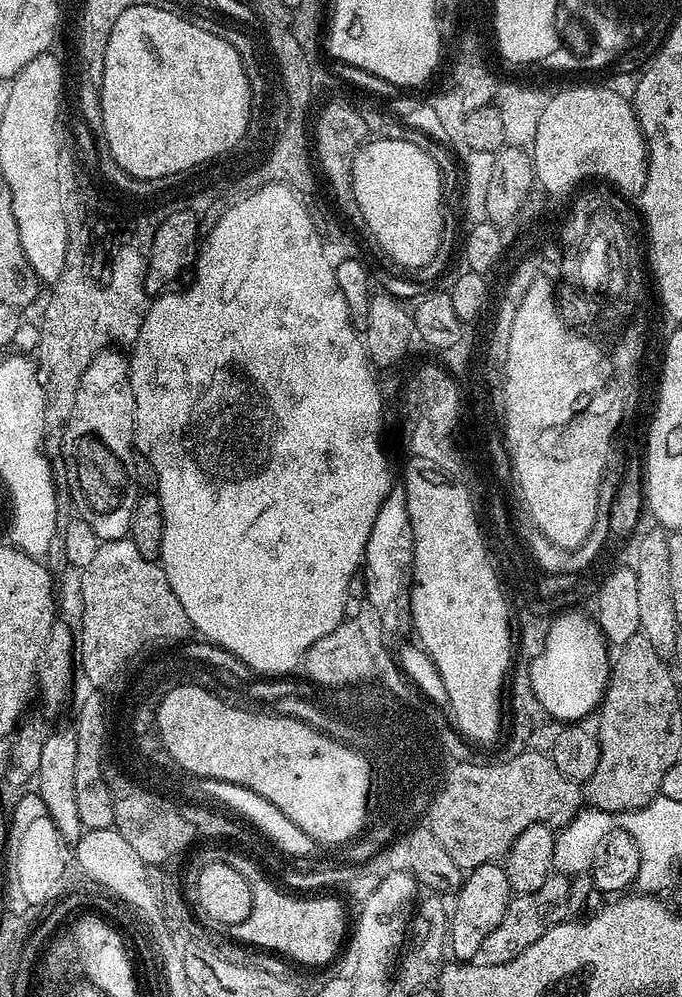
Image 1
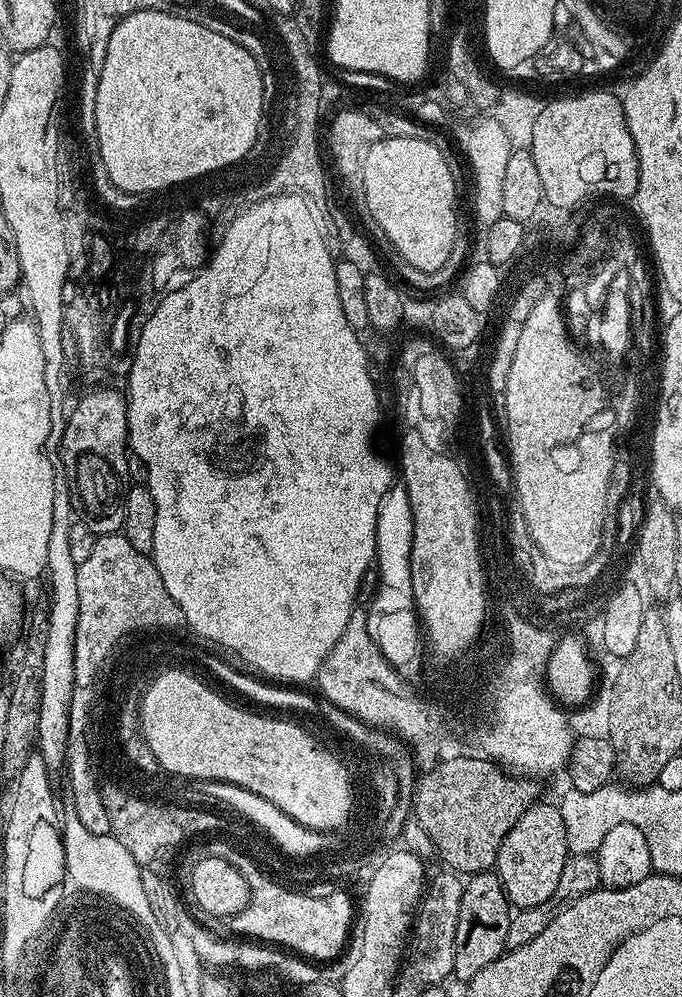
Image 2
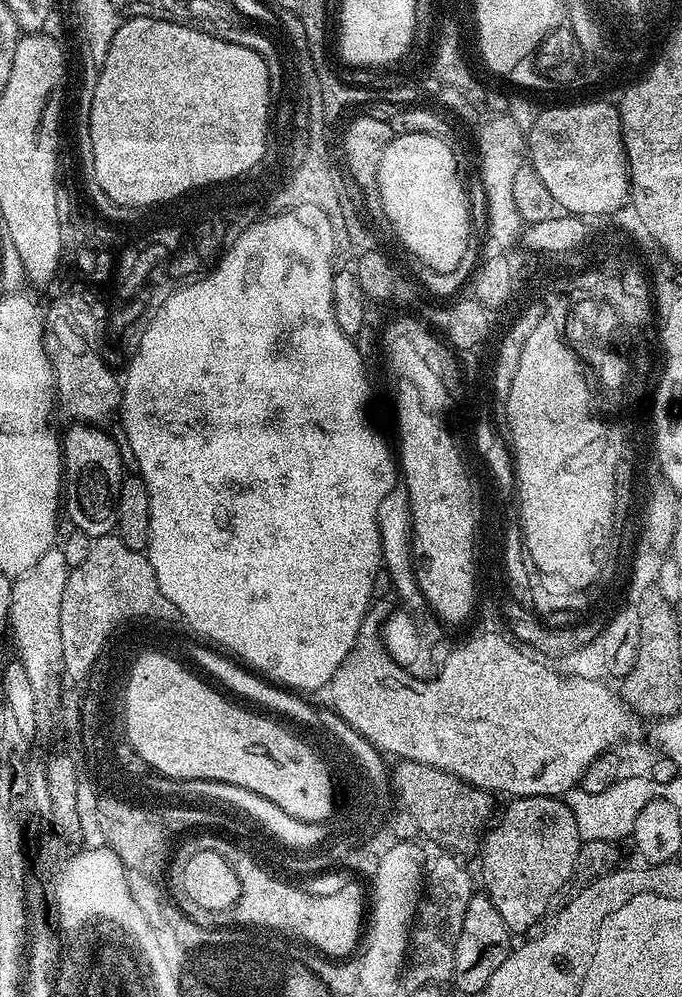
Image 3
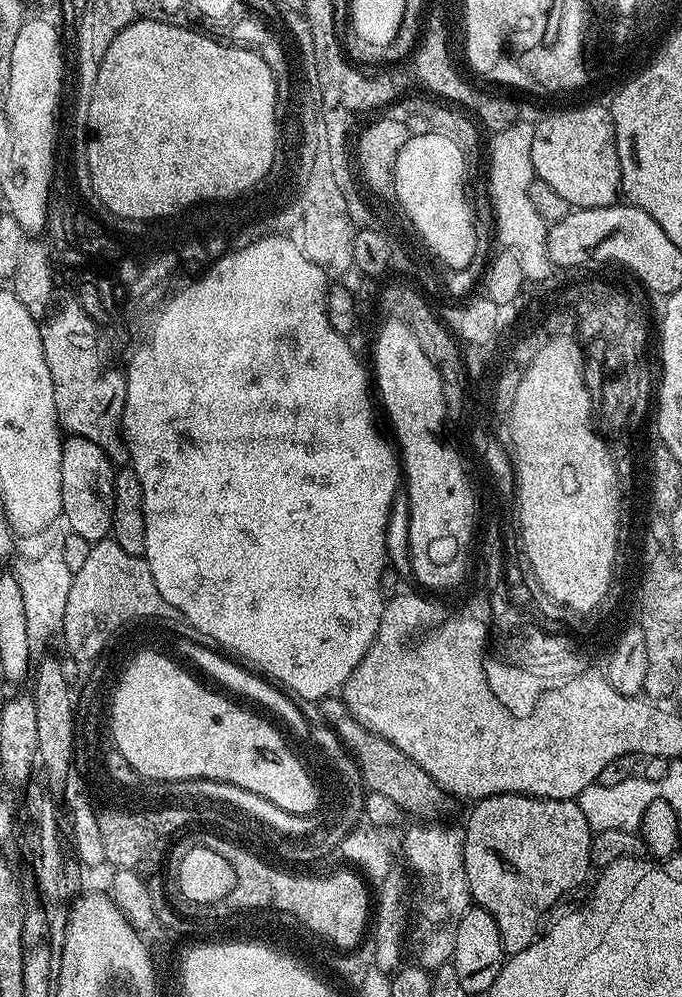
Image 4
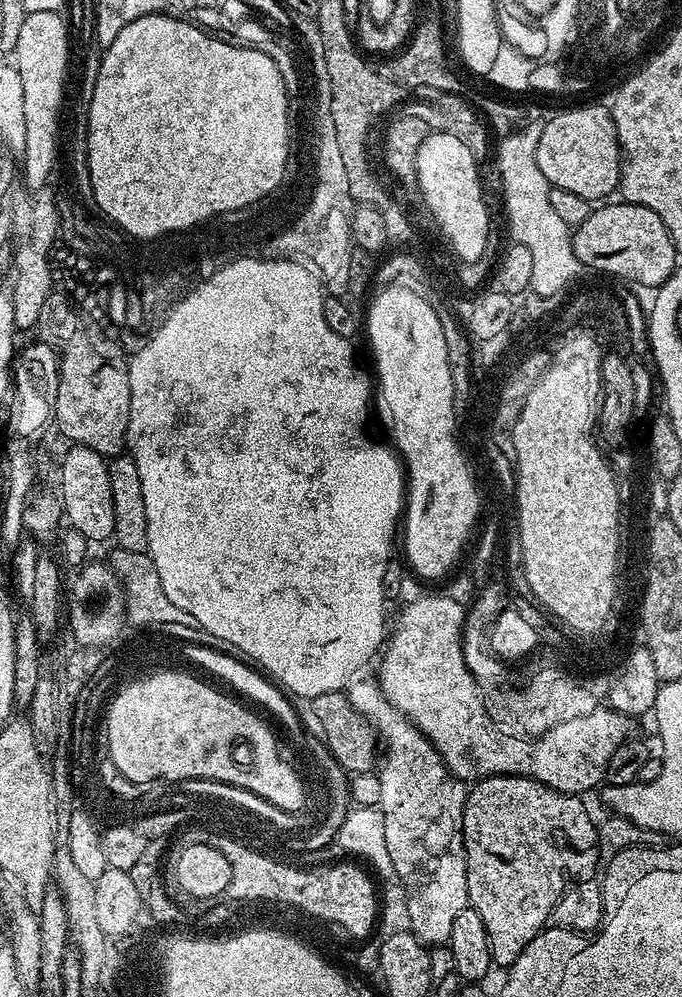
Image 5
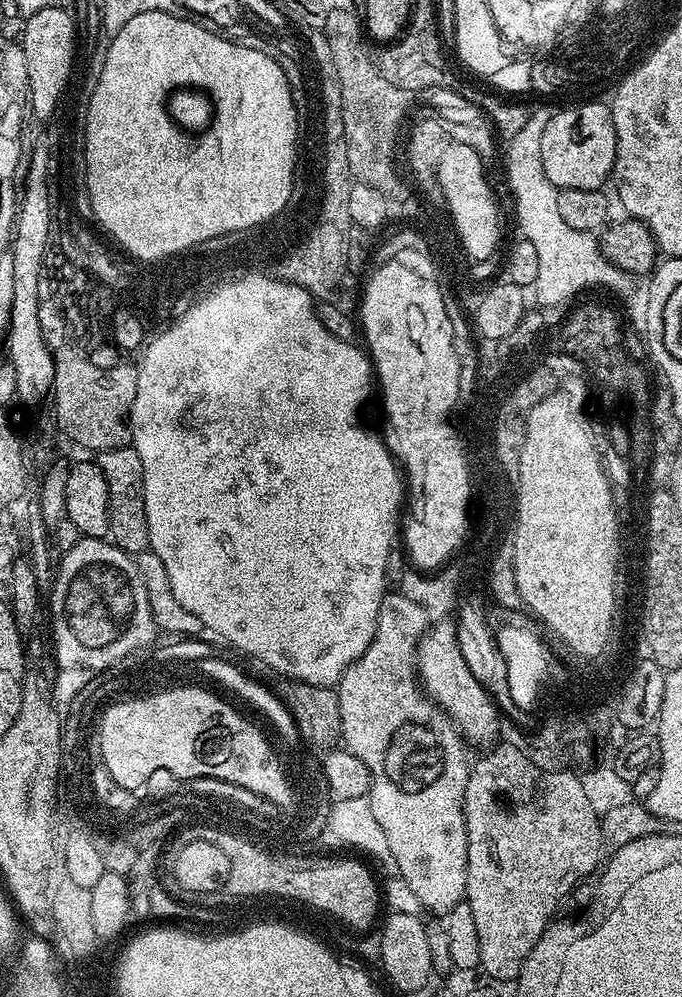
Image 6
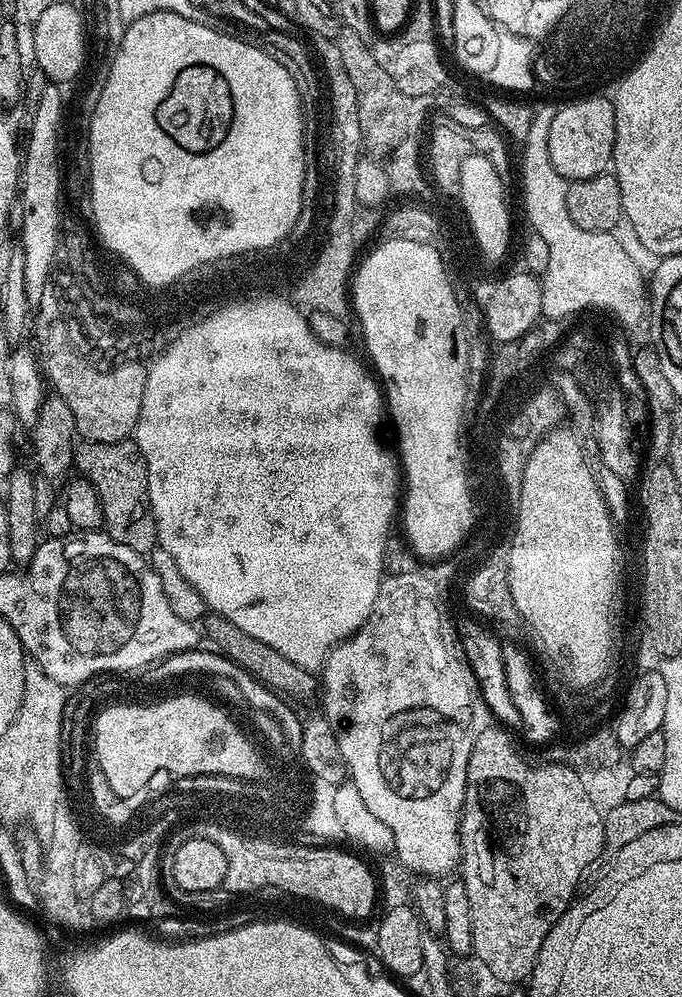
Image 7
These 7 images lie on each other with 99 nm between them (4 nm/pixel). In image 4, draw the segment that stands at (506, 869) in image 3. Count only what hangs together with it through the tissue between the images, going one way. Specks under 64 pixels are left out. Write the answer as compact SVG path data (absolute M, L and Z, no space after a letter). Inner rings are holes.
M503 792L477 800L471 808L468 825L463 825L462 831L466 878L472 903L494 918L504 951L511 957L531 945L536 918L556 899L557 893L575 884L582 875L589 875L593 871L594 833L576 800L547 800L537 796L523 796L521 792Z

